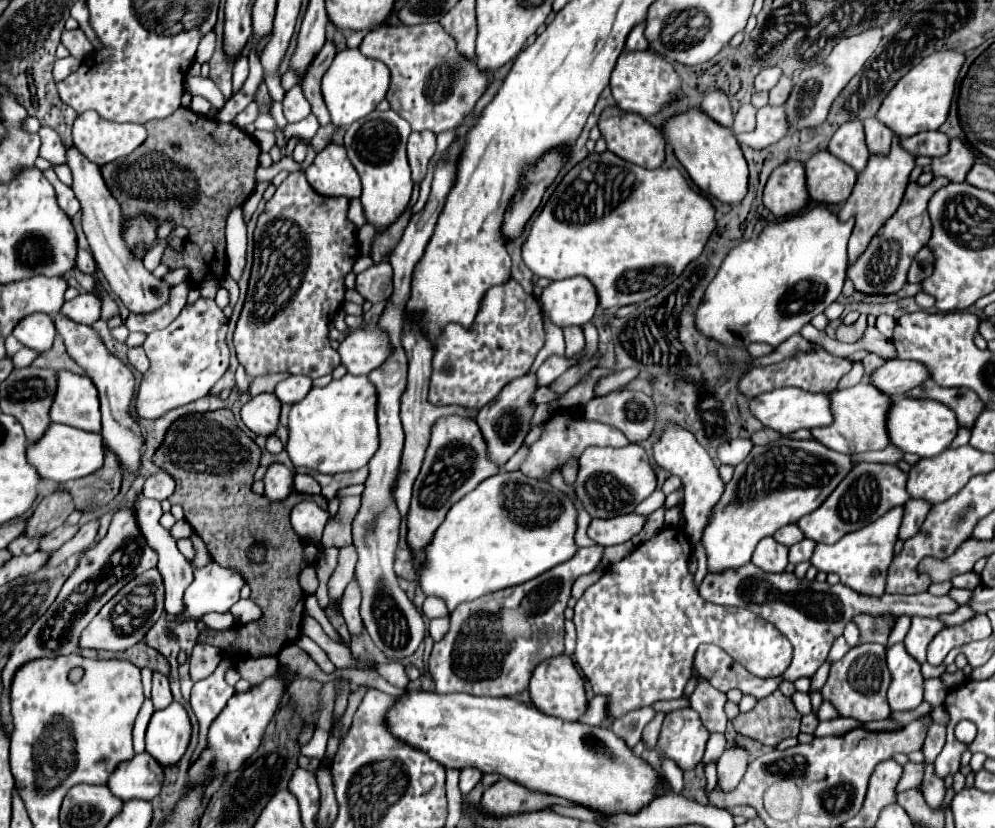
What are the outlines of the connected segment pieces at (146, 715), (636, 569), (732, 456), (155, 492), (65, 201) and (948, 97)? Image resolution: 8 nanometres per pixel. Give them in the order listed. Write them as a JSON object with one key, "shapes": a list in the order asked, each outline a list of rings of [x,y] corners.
{"shapes":[[[[145,699],[141,711],[139,711],[137,719],[135,719],[135,725],[133,725],[133,745],[135,745],[135,753],[143,753],[143,751],[145,751],[145,741],[143,741],[143,737],[145,737],[145,727],[147,727],[153,711],[155,711],[155,709],[153,709],[151,699]]],[[[665,527],[649,541],[637,545],[635,551],[625,559],[611,565],[609,571],[595,585],[591,585],[575,605],[575,663],[591,683],[593,693],[607,697],[609,719],[619,719],[629,711],[651,707],[661,699],[683,697],[685,685],[691,679],[695,651],[703,643],[719,645],[757,677],[777,677],[789,667],[793,659],[793,647],[789,639],[785,639],[781,631],[777,631],[777,627],[773,627],[769,621],[753,615],[749,609],[721,607],[701,599],[693,581],[693,573],[687,567],[689,555],[691,543],[685,531],[681,527]]],[[[733,439],[719,447],[719,459],[721,459],[721,463],[735,467],[749,455],[751,447],[753,447],[753,443],[749,439]]],[[[157,471],[151,477],[147,477],[143,485],[143,495],[149,499],[165,501],[175,491],[175,481],[167,471]]],[[[53,169],[43,171],[43,175],[45,175],[45,177],[49,179],[49,183],[53,185],[55,193],[57,193],[57,203],[59,203],[59,207],[61,207],[69,217],[73,217],[73,215],[81,209],[81,207],[79,207],[79,201],[77,201],[77,197],[75,197],[75,193],[73,193],[73,189],[67,187],[67,185],[63,185],[63,183],[57,179],[57,175],[55,175]]],[[[939,51],[925,57],[919,65],[915,65],[885,97],[877,119],[881,119],[893,133],[899,137],[909,137],[921,131],[939,129],[949,115],[957,77],[965,63],[965,55],[957,51]]]]}

